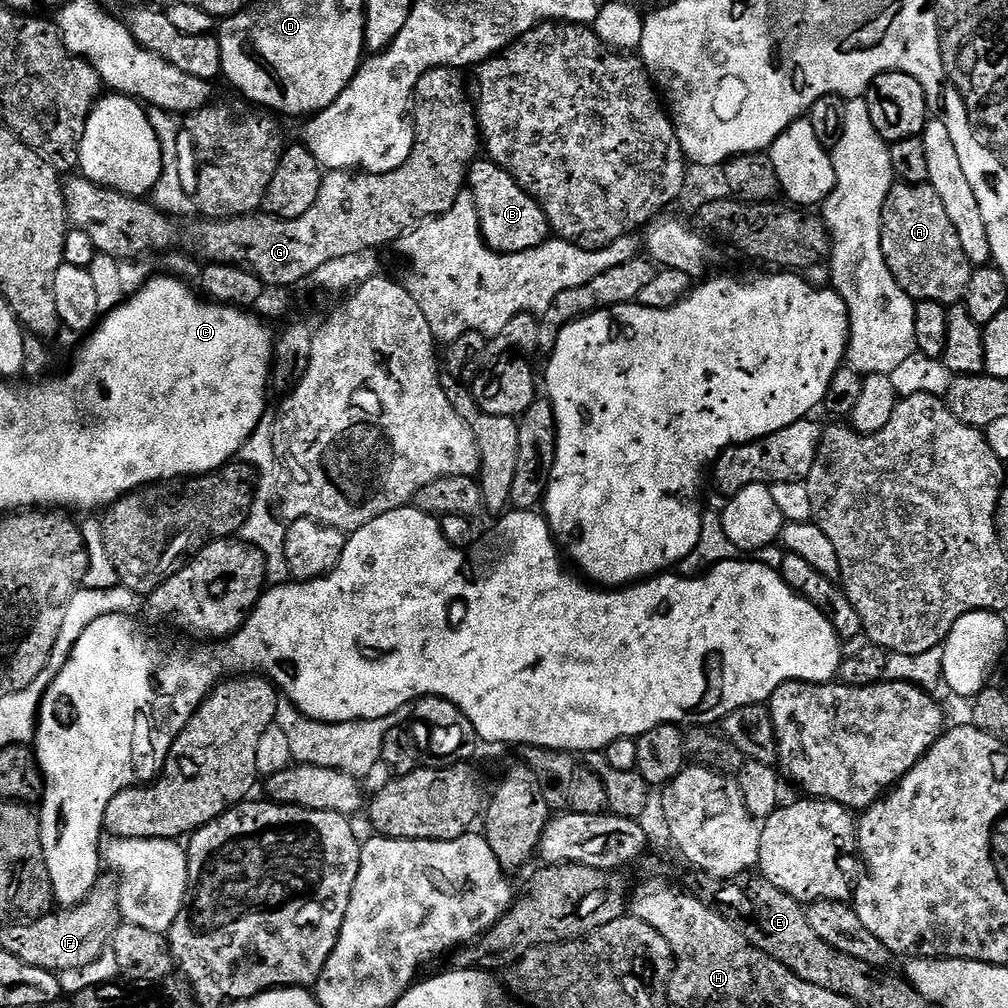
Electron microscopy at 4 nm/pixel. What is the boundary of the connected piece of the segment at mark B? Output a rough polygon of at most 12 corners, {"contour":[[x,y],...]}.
{"contour":[[502,166],[468,167],[479,235],[493,252],[549,239],[542,206]]}

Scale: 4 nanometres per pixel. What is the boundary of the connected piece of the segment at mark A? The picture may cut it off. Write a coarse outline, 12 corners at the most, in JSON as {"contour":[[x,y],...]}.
{"contour":[[893,183],[882,254],[912,300],[959,304],[973,265],[932,185]]}

